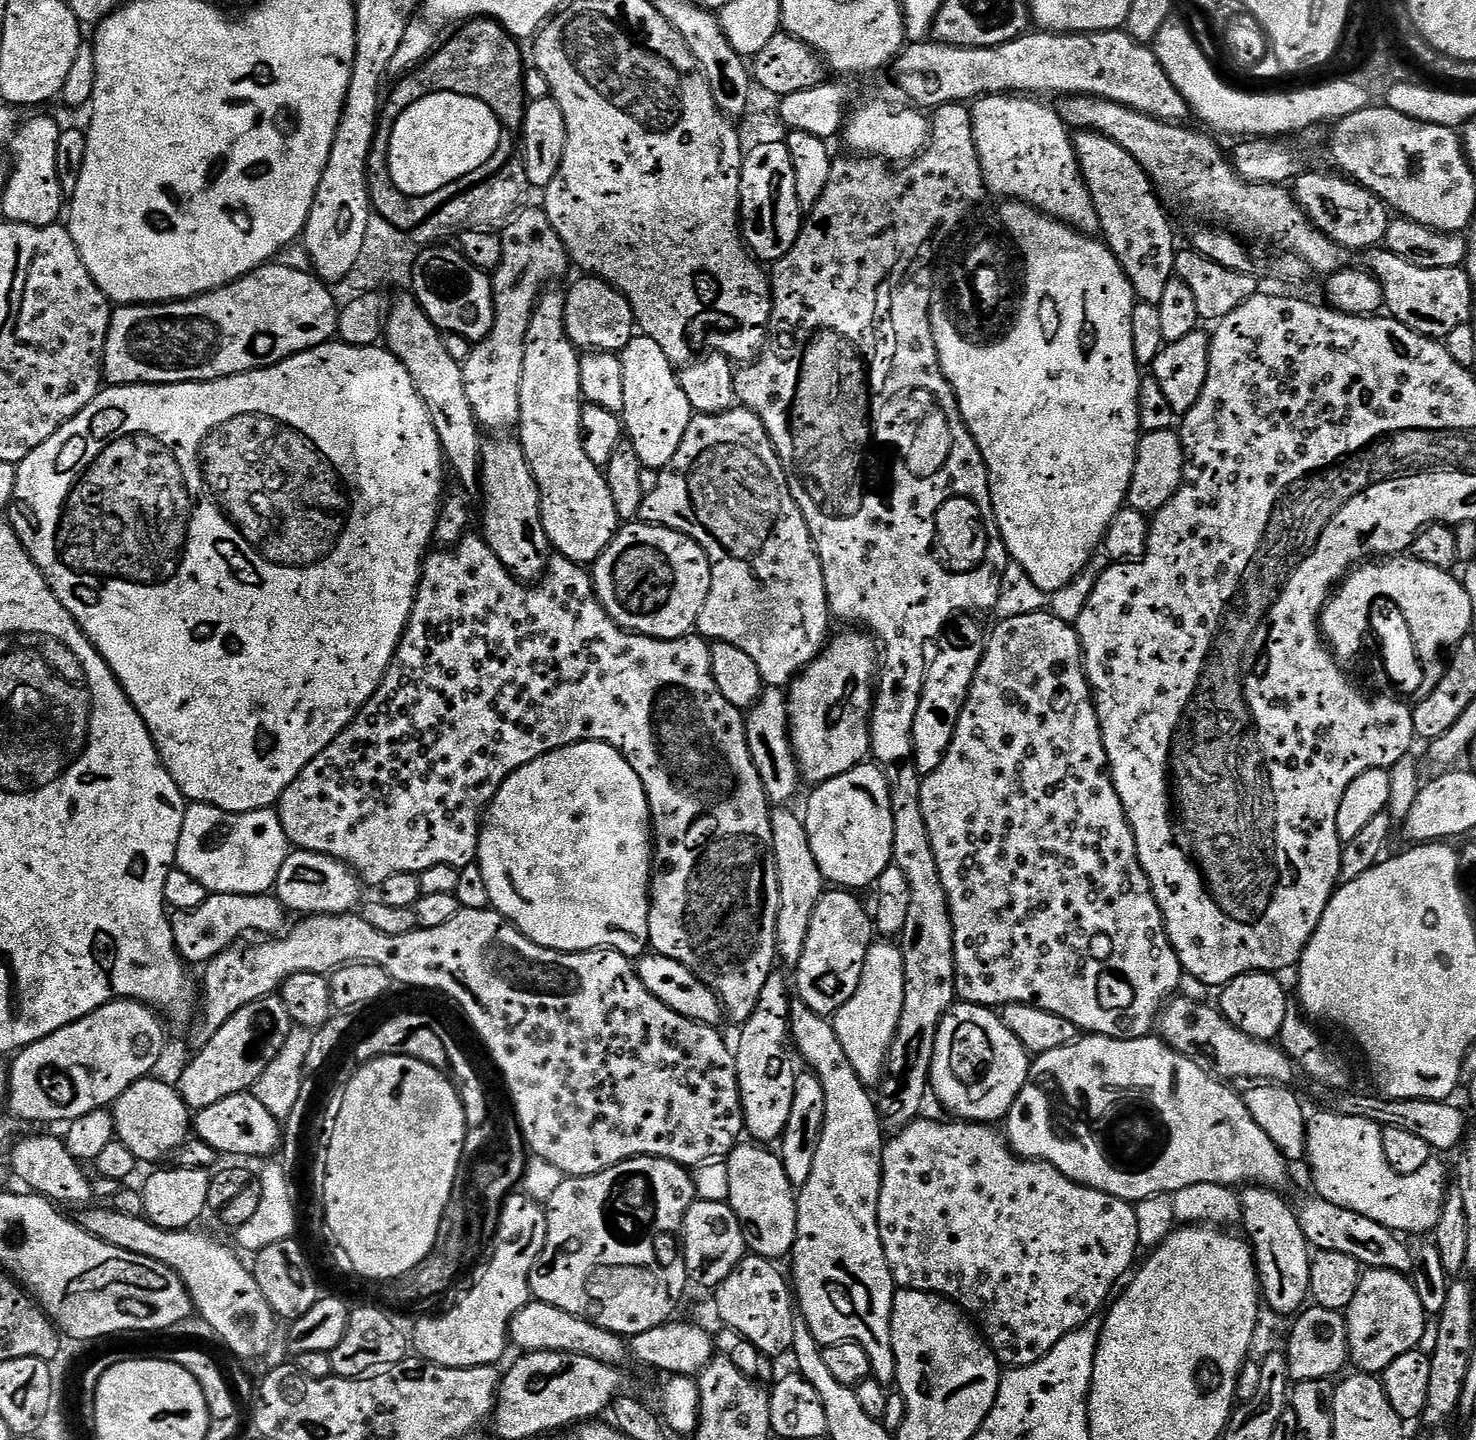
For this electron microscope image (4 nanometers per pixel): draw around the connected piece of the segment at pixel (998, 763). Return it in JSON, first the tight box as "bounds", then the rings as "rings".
{"bounds":[920,610,1182,1042],"rings":[[[1043,610],[1032,614],[1024,614],[1022,617],[1006,618],[996,624],[997,628],[992,632],[992,641],[987,641],[984,658],[976,671],[976,678],[968,692],[968,701],[960,715],[960,721],[956,727],[954,738],[948,747],[948,752],[942,758],[938,770],[927,773],[923,777],[920,786],[922,814],[926,818],[926,824],[930,830],[930,840],[934,846],[934,854],[938,858],[938,870],[942,874],[942,884],[948,894],[948,904],[952,908],[952,919],[956,925],[954,956],[956,958],[957,997],[963,1003],[977,1004],[983,1008],[993,1010],[1010,1004],[1033,1004],[1042,1010],[1050,1010],[1050,1014],[1058,1014],[1062,1018],[1066,1018],[1066,1022],[1070,1022],[1081,1033],[1094,1036],[1112,1036],[1115,1040],[1127,1042],[1149,1035],[1157,1027],[1158,1017],[1161,1015],[1162,1009],[1180,992],[1182,979],[1180,953],[1176,951],[1175,946],[1172,945],[1168,937],[1164,913],[1160,911],[1160,904],[1156,900],[1155,893],[1152,892],[1152,884],[1148,880],[1148,875],[1144,873],[1144,867],[1140,864],[1138,850],[1136,849],[1136,835],[1132,832],[1132,824],[1128,821],[1127,813],[1124,812],[1124,803],[1120,800],[1120,795],[1116,793],[1116,786],[1110,775],[1108,754],[1104,748],[1104,731],[1100,728],[1100,718],[1096,713],[1094,693],[1088,683],[1088,674],[1084,670],[1084,650],[1080,646],[1080,636],[1069,621],[1067,624],[1062,617],[1051,616],[1049,612]]]}

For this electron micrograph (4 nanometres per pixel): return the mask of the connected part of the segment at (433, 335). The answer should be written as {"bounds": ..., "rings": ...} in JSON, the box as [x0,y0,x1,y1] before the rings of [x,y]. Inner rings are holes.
{"bounds":[385,295,485,490],"rings":[[[413,295],[393,303],[385,324],[385,341],[391,351],[412,373],[416,389],[426,402],[428,413],[436,423],[444,459],[456,471],[459,487],[464,490],[479,489],[482,484],[480,464],[484,461],[485,441],[480,440],[482,425],[476,420],[474,406],[466,394],[466,382],[461,361],[455,360],[445,346],[443,333],[430,322],[424,309]],[[388,340],[388,341],[387,341]]]}

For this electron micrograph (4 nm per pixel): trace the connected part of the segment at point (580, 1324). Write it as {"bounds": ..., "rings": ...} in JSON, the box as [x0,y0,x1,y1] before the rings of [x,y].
{"bounds":[514,1302,626,1365],"rings":[[[529,1302],[516,1315],[514,1321],[514,1344],[526,1352],[577,1352],[603,1364],[623,1365],[626,1356],[625,1337],[614,1334],[610,1330],[602,1330],[602,1326],[592,1324],[588,1320],[578,1318],[574,1314],[566,1314],[566,1310],[558,1310],[558,1306]]]}

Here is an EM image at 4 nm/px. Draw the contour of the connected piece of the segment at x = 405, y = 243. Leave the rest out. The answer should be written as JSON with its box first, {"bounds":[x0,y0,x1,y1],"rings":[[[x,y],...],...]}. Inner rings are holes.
{"bounds":[331,213,420,308],"rings":[[[373,213],[367,226],[366,241],[363,243],[362,253],[354,264],[354,270],[347,279],[335,281],[331,287],[337,307],[345,308],[353,297],[377,291],[385,287],[384,284],[402,281],[405,283],[412,275],[419,253],[420,246],[413,240],[411,233],[392,226],[380,215]]]}

